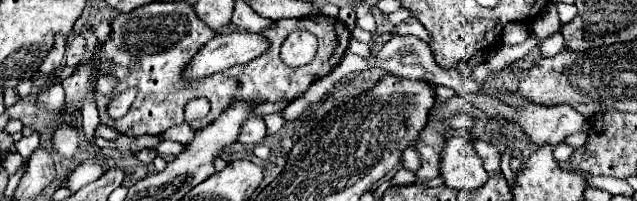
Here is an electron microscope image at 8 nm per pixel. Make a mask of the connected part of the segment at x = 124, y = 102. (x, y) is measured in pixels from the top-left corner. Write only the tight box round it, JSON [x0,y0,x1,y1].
[108,87,138,117]

